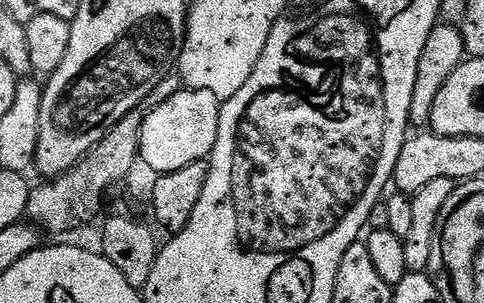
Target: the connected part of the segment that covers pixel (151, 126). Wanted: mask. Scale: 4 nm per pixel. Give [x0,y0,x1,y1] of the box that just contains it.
[139,88,219,174]

